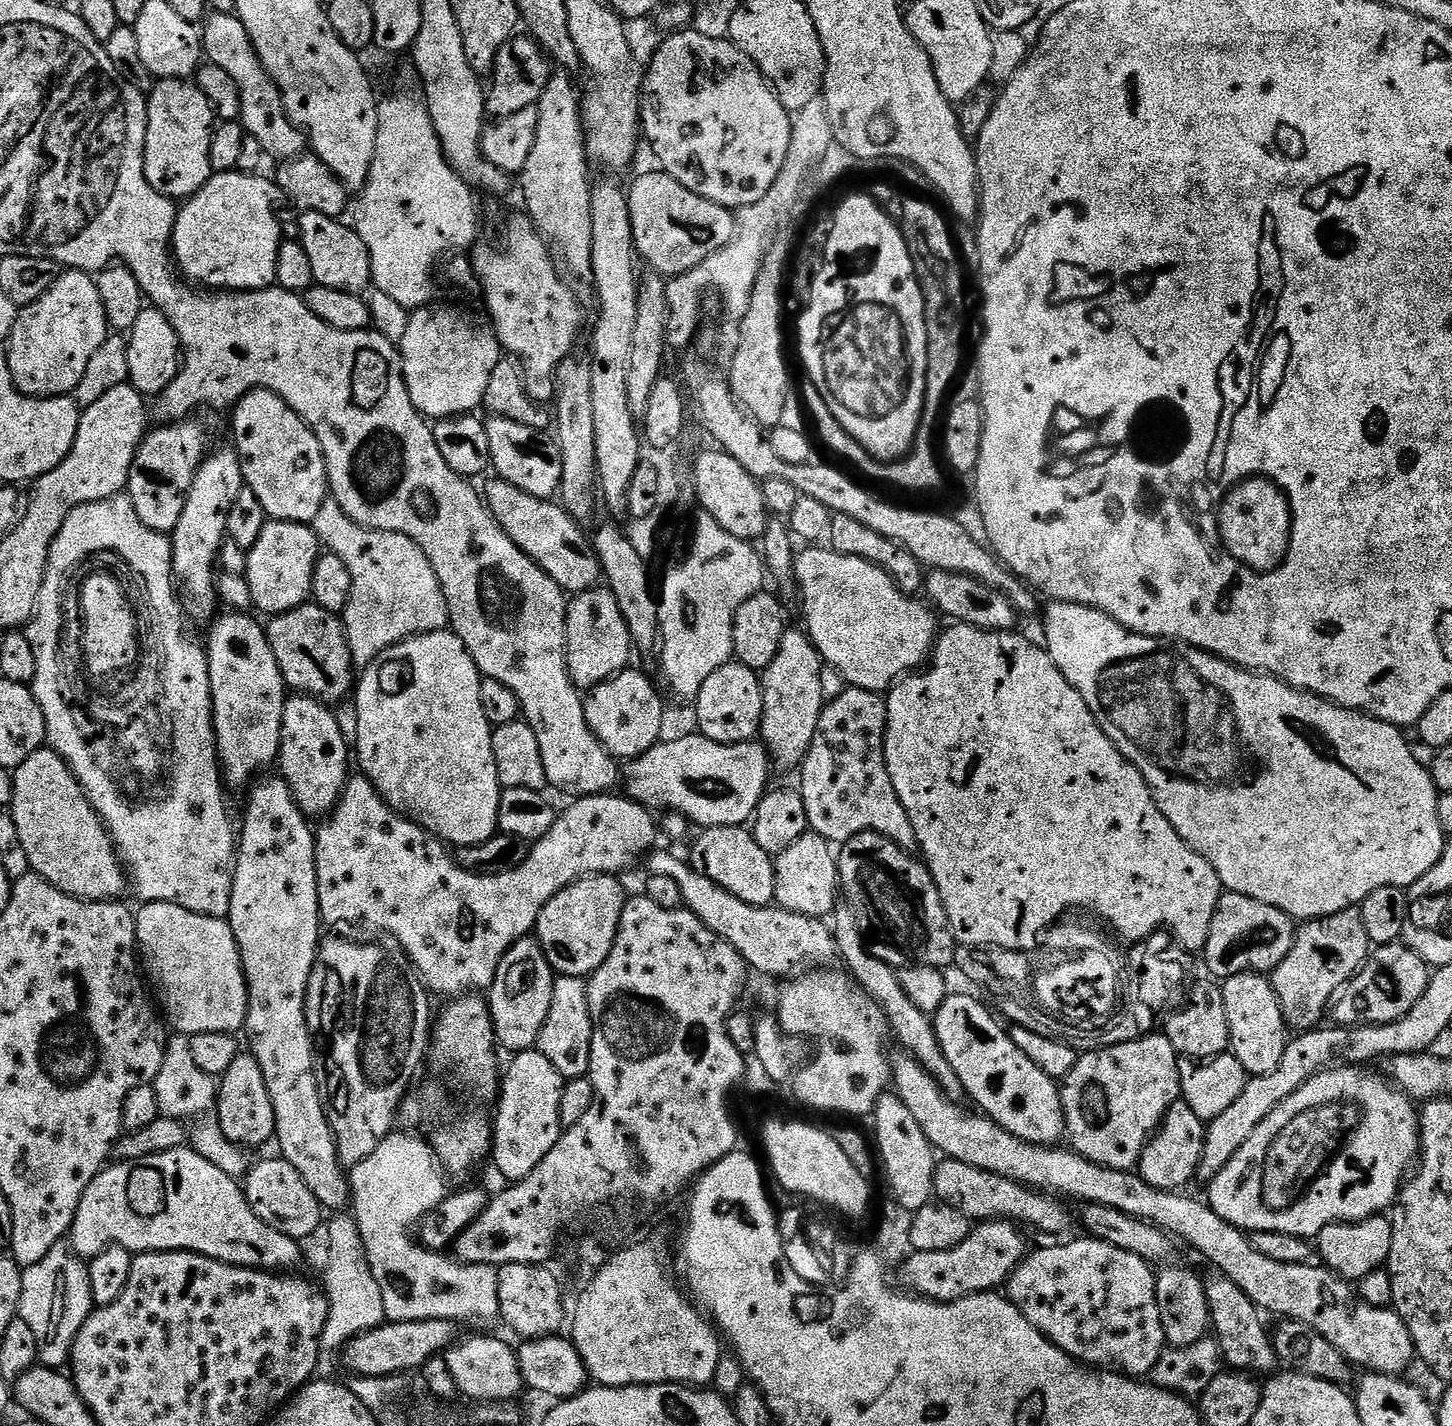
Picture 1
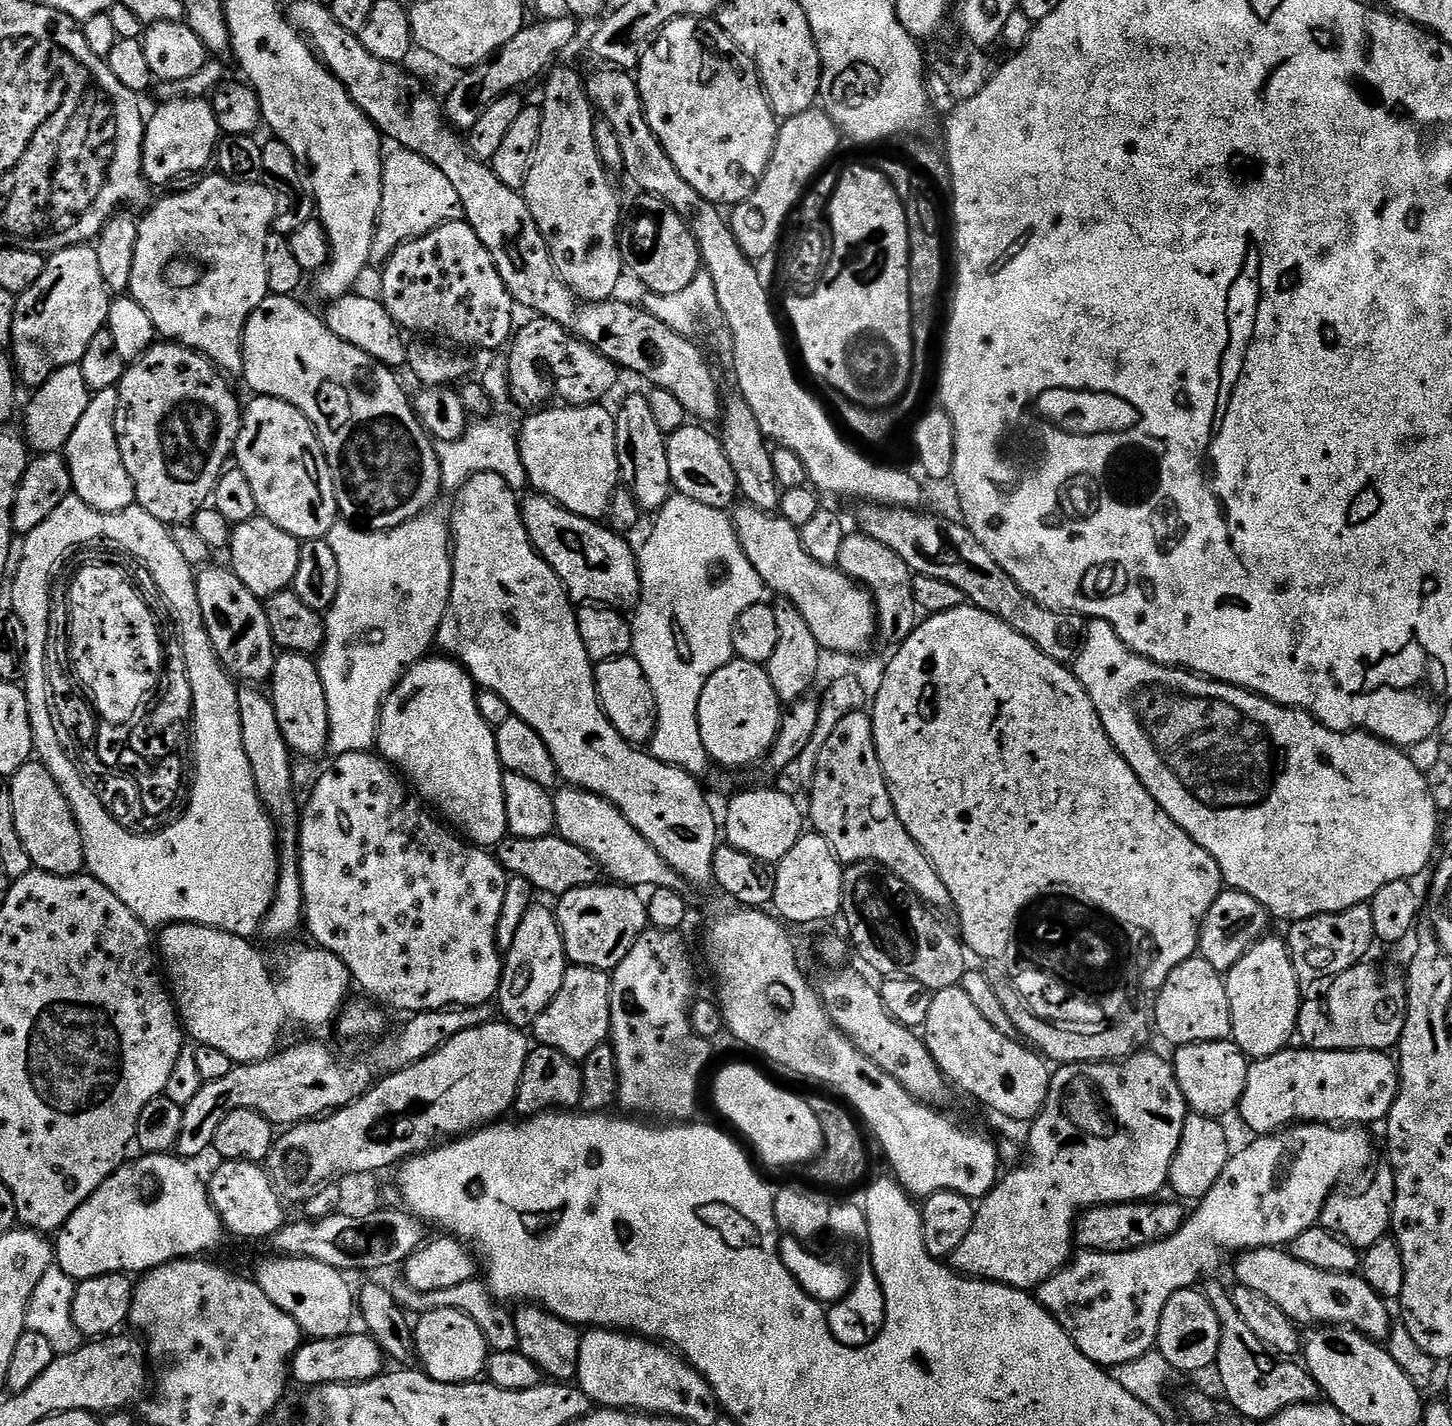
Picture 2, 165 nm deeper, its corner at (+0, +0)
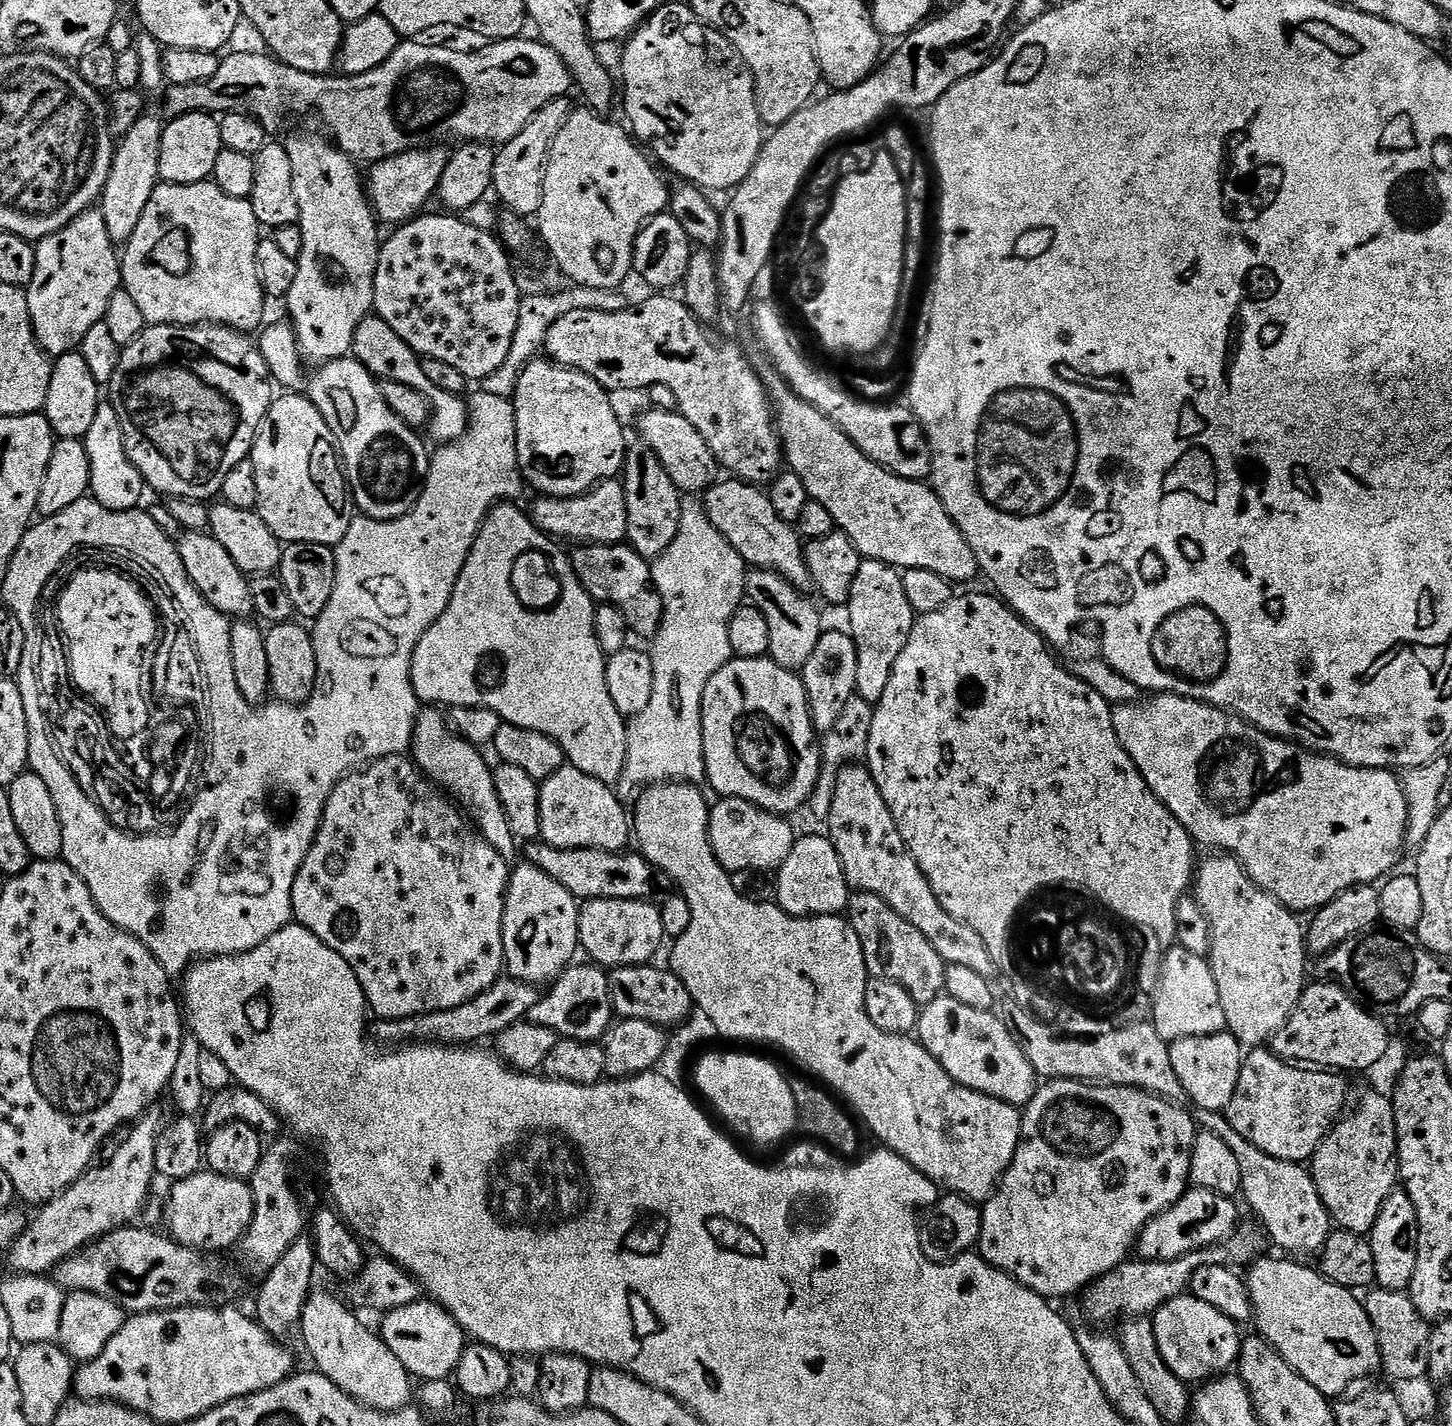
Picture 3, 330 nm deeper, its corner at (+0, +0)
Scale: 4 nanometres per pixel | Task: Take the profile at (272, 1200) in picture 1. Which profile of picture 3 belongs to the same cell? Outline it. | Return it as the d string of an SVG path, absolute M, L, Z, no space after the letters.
M211 1170L195 1172L190 1178L177 1180L168 1192L168 1229L167 1235L177 1244L187 1248L195 1248L205 1254L220 1254L227 1248L235 1249L240 1239L248 1232L250 1222L254 1218L254 1194L249 1181L223 1176Z

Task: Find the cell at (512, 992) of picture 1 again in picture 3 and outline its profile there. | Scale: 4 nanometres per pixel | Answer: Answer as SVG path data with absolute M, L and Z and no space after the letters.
M520 863L515 865L517 868L513 872L511 869L504 893L502 938L506 972L514 980L548 986L577 959L580 904L570 890L566 890L566 886L558 886L550 874L542 874L542 870L533 864Z

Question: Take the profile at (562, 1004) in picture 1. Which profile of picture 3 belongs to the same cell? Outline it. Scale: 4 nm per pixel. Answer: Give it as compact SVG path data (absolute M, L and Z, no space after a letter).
M576 962L565 968L552 981L547 991L541 995L538 1006L530 1010L527 1023L546 1026L546 1030L554 1030L557 1037L565 1040L600 1042L614 1023L608 972L603 967L593 966L588 962L580 963Z

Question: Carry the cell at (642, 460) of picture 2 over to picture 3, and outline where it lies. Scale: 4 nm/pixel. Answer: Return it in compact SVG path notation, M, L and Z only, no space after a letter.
M643 442L633 443L629 447L628 454L624 458L622 483L624 493L626 494L626 514L628 515L627 543L643 560L651 562L657 556L663 554L666 546L670 546L670 542L674 542L674 534L678 534L682 493L679 488L674 486L674 482L670 482L670 474L666 474L666 470L662 466L660 459Z

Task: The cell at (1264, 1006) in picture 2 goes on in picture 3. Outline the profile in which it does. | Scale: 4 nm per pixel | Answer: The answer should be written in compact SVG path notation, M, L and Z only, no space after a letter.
M1212 854L1209 856L1212 856L1209 860L1201 859L1199 861L1198 871L1194 876L1194 899L1200 908L1200 913L1202 913L1208 923L1208 954L1206 959L1212 968L1214 982L1218 982L1218 998L1222 998L1222 1014L1226 1014L1226 1031L1245 1049L1256 1050L1261 1046L1267 1045L1275 1032L1282 1030L1282 1026L1286 1026L1290 1014L1298 1006L1300 996L1305 990L1304 956L1306 957L1306 928L1303 923L1300 925L1301 917L1297 913L1289 910L1282 902L1278 902L1269 892L1261 890L1244 873L1243 866L1236 861L1235 856L1231 854Z

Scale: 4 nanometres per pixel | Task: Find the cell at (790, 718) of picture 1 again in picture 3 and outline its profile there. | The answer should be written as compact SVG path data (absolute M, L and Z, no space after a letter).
M758 568L748 573L747 599L751 607L757 608L766 618L766 626L770 629L768 656L783 668L803 670L806 662L810 662L810 654L814 654L814 646L818 646L822 631L820 616L804 595L801 589L786 582L786 578L782 578L777 572Z

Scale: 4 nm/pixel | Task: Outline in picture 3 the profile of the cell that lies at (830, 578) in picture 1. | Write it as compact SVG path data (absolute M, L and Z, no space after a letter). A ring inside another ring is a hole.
M724 478L703 493L702 503L710 522L738 550L745 565L777 572L786 582L804 590L809 587L808 567L804 561L804 544L795 527L778 518L770 506L767 491L745 484L743 480ZM728 479L728 480L724 480ZM724 480L724 481L723 481Z

